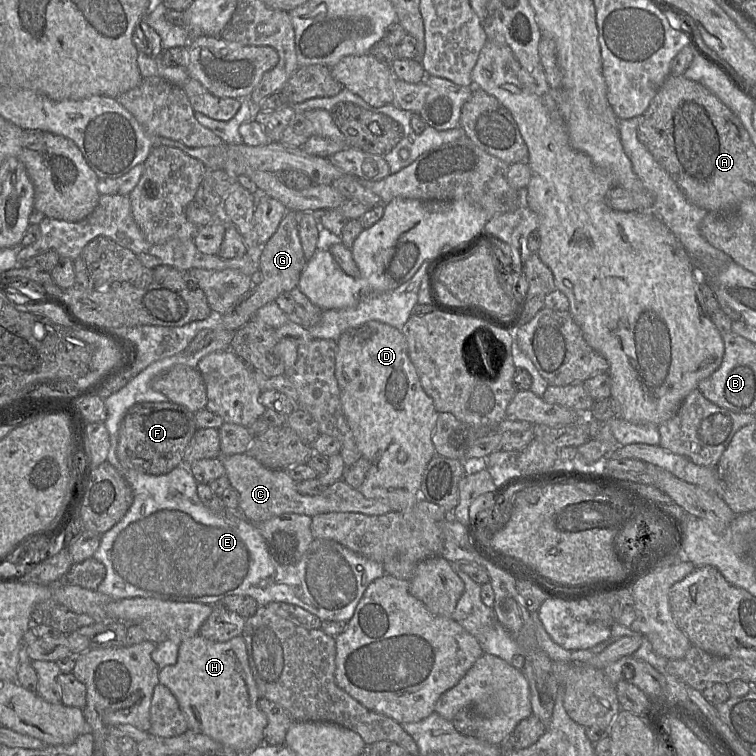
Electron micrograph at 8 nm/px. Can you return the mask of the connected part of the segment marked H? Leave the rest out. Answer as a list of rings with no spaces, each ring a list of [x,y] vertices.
[[[200,634],[182,641],[177,662],[160,669],[158,678],[159,683],[167,687],[176,698],[188,730],[209,736],[233,750],[236,755],[247,755],[264,743],[267,717],[258,708],[258,688],[250,670],[246,643],[241,635],[226,642],[211,641]]]

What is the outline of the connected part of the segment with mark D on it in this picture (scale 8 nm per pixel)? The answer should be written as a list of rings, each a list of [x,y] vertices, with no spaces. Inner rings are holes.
[[[372,320],[358,327],[346,330],[344,333],[341,334],[341,336],[336,342],[337,350],[335,359],[335,376],[340,390],[340,400],[343,412],[346,417],[346,421],[353,433],[356,445],[362,454],[362,457],[366,458],[370,463],[370,469],[366,475],[366,478],[361,487],[357,490],[368,499],[378,499],[384,503],[387,503],[392,509],[391,512],[402,512],[405,510],[411,510],[415,505],[416,501],[420,499],[420,486],[423,473],[428,463],[436,454],[435,447],[432,442],[432,434],[436,425],[437,411],[435,409],[432,398],[429,397],[422,388],[416,368],[409,358],[408,346],[405,336],[403,335],[401,330],[393,326]],[[399,451],[406,452],[407,460],[405,463],[398,461],[397,453]]]

